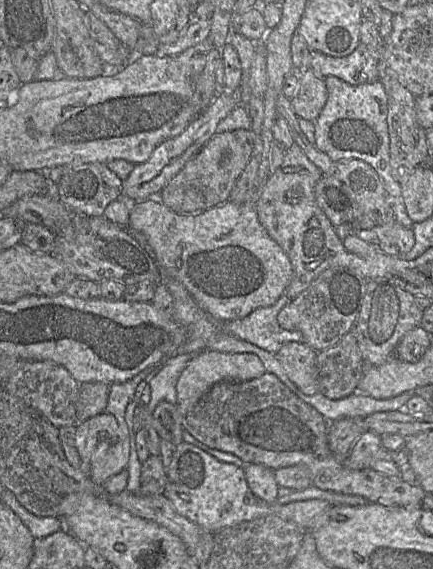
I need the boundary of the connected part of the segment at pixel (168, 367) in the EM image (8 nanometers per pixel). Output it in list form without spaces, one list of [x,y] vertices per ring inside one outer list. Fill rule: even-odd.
[[[185,353],[179,356],[171,356],[147,378],[146,382],[150,387],[150,398],[149,402],[143,406],[146,412],[152,414],[155,407],[163,401],[176,405],[175,387],[178,378],[188,363],[199,353]]]

